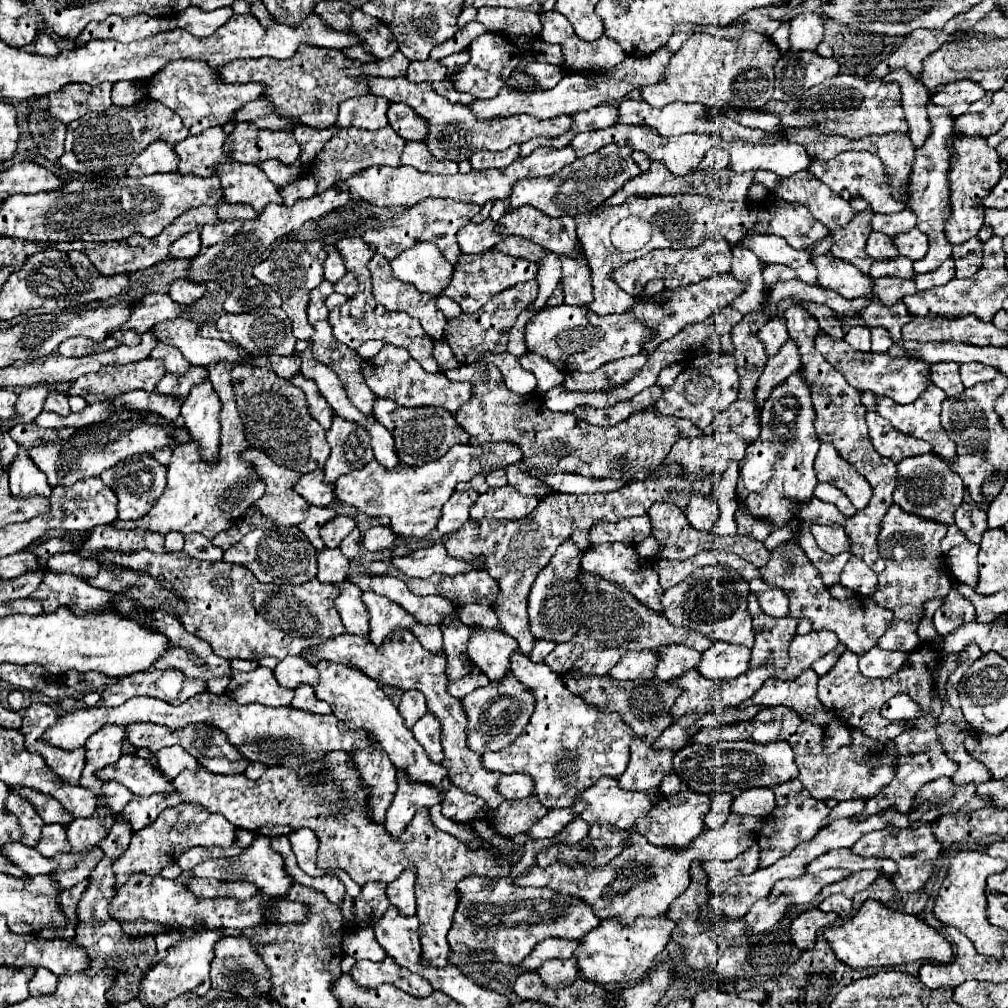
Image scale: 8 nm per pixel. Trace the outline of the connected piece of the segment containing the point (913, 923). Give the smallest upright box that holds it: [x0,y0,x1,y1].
[823,900,953,968]

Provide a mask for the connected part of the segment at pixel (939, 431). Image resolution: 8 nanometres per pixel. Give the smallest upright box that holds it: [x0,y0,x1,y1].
[877,384,957,460]

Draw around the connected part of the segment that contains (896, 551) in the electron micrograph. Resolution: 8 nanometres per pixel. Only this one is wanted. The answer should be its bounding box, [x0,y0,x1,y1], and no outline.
[871,506,951,652]

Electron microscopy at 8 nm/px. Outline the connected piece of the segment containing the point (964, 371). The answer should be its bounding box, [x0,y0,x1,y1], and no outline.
[961,364,997,388]

